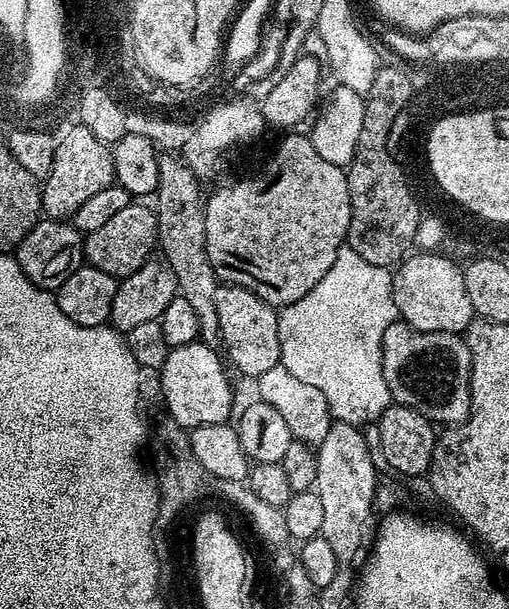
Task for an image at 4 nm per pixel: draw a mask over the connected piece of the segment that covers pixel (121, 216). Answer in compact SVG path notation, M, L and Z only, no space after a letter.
M132 201L120 213L112 216L101 229L96 229L84 239L84 259L87 264L116 280L124 280L136 273L155 254L159 246L158 216L153 206L145 207L145 202Z

